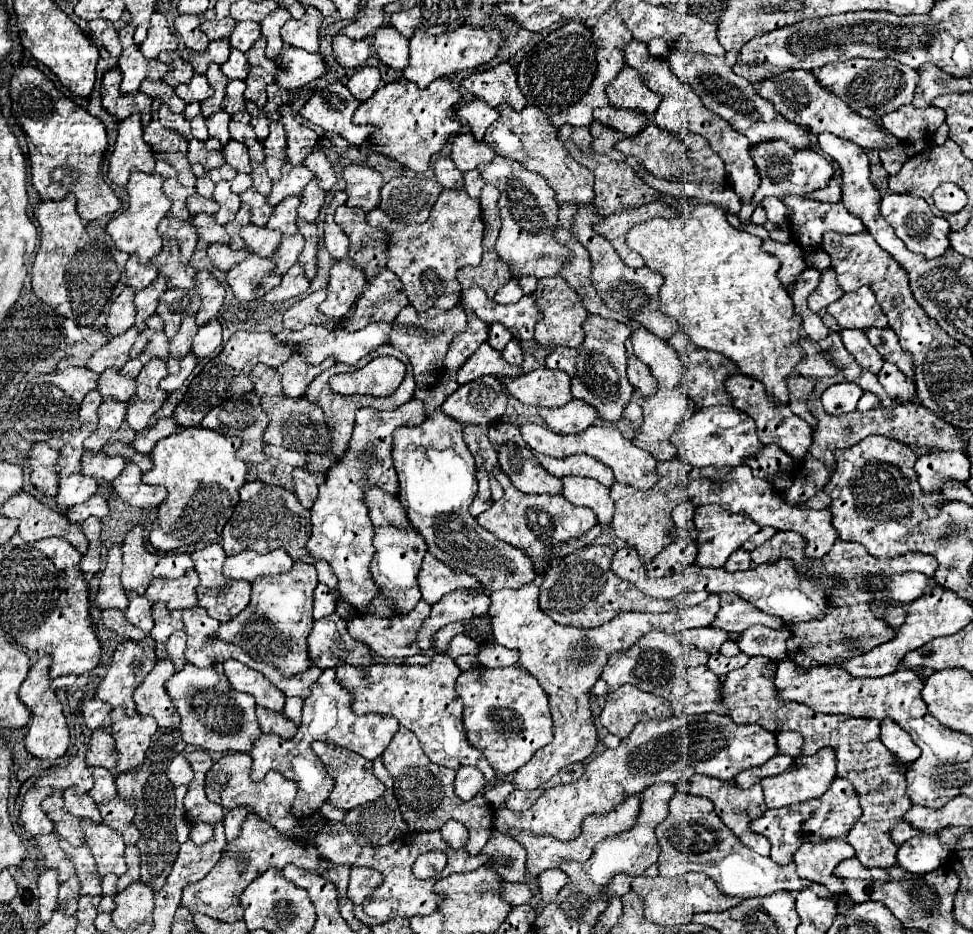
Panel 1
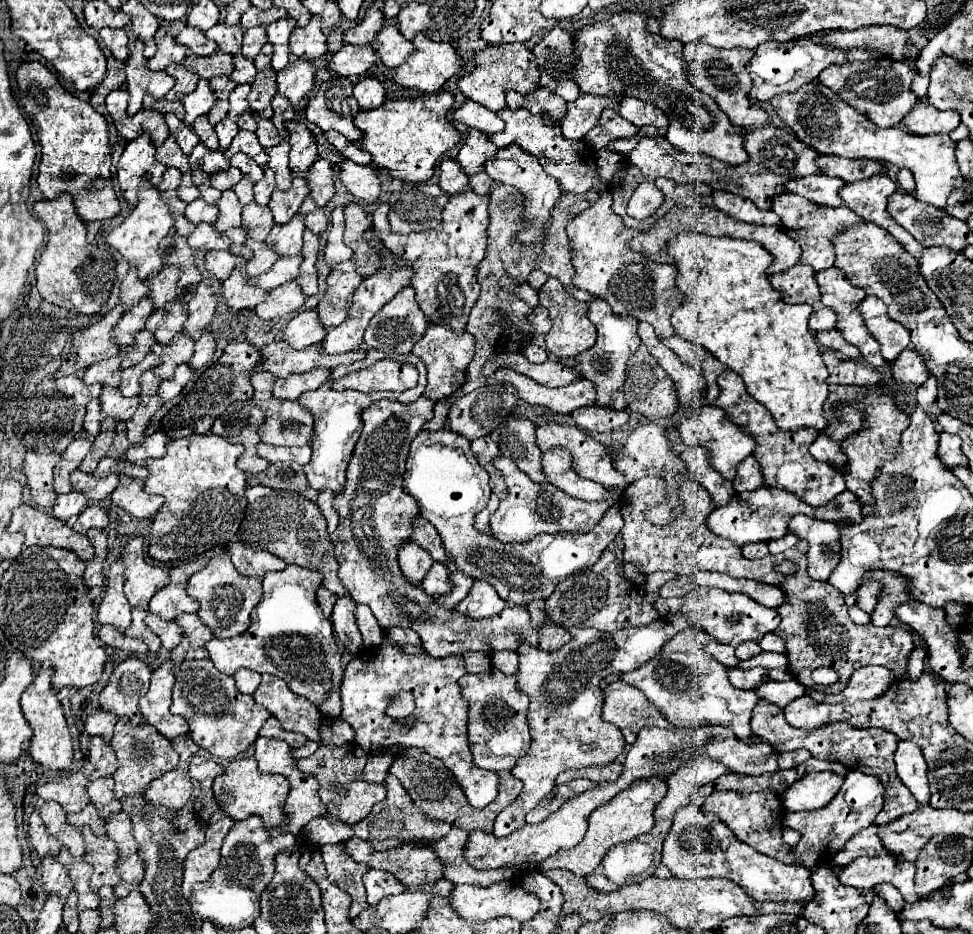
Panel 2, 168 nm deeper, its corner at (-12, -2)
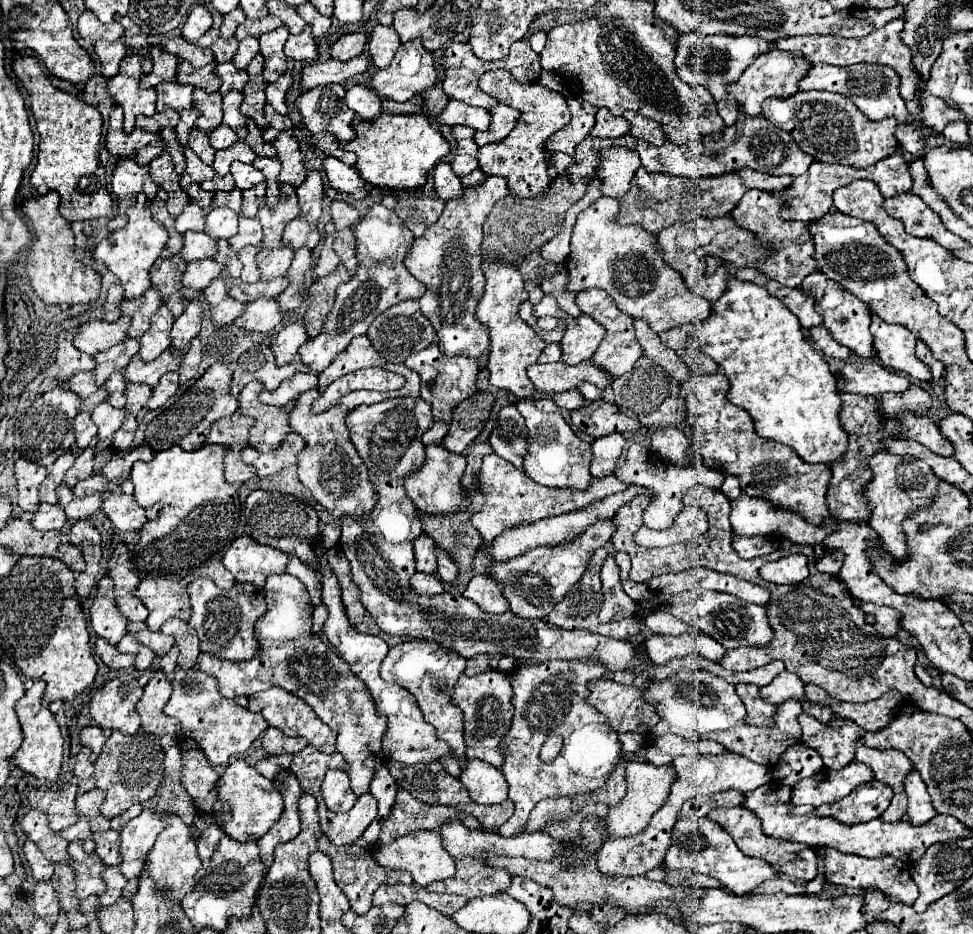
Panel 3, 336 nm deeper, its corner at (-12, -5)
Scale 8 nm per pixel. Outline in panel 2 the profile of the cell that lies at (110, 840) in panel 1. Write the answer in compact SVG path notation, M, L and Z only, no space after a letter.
M82 827L82 837L86 845L84 859L94 867L90 877L90 889L98 891L102 885L116 887L120 883L120 877L116 873L118 849L114 841L110 841L108 837L96 837L90 827Z

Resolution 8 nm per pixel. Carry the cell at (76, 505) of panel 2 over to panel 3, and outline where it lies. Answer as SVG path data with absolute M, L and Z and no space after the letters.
M40 504L32 520L32 526L40 528L42 532L60 530L64 524L66 524L66 514L64 508L60 508L60 504Z

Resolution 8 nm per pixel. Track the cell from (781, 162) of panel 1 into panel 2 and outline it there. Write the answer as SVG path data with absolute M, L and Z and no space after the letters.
M772 123L762 129L744 131L744 137L746 137L744 149L748 153L748 161L742 165L722 163L708 155L698 155L698 153L690 155L690 153L676 151L662 135L652 137L652 139L650 137L642 139L636 145L636 149L628 155L628 159L632 165L642 169L642 173L648 181L652 181L656 177L666 177L676 183L704 181L712 189L722 189L722 191L746 197L764 211L768 211L768 207L770 207L770 197L784 193L784 185L790 179L820 173L818 167L814 165L814 159L818 157L818 153L814 149L810 149L808 145L804 145L802 141L798 141L796 135L790 129L786 129L786 125L782 125L782 123Z

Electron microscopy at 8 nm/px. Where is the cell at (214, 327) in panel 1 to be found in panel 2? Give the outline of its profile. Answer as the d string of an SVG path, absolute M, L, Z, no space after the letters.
M204 329L204 333L200 335L200 339L194 343L194 355L188 361L190 369L192 371L202 369L210 361L212 355L214 355L214 335L208 329Z

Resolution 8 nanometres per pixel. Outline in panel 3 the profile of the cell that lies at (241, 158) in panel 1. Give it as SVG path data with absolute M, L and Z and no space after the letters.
M234 162L234 164L230 166L230 174L234 176L236 186L238 186L240 190L252 188L252 186L256 186L256 184L260 184L260 182L266 180L266 176L264 176L260 170L256 170L252 164L248 166L248 164L242 164L242 162Z

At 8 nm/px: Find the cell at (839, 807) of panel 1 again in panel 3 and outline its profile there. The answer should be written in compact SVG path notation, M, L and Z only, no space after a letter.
M872 780L850 792L846 798L834 802L834 804L824 804L816 808L818 816L830 816L842 824L860 824L860 822L870 822L874 818L880 818L882 812L890 806L892 800L892 788Z

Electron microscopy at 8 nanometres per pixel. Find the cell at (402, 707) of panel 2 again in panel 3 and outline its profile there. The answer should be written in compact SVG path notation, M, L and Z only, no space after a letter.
M274 574L264 584L266 614L256 622L258 652L250 660L222 660L212 652L198 656L198 668L218 678L218 690L226 698L250 696L254 692L280 686L302 698L336 734L336 750L348 762L348 776L356 796L368 792L376 764L382 764L380 742L386 732L386 718L376 714L376 704L362 680L358 680L344 658L332 652L318 634L312 632L312 608L306 586L292 574Z

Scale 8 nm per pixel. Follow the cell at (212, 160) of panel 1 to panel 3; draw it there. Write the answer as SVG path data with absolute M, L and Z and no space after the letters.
M188 146L184 148L184 156L186 156L186 172L192 176L192 182L204 182L204 180L210 180L212 176L216 176L216 170L214 166L210 168L208 164L204 164Z

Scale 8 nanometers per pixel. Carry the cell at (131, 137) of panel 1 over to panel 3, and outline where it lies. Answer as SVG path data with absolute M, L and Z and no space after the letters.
M122 158L112 174L112 192L116 194L118 206L124 214L126 208L134 206L140 192L152 200L158 192L158 184L154 184L150 176L150 166L140 166L134 158Z

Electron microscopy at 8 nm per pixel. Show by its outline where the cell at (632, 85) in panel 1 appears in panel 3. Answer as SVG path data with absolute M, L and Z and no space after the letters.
M632 110L624 112L624 118L630 122L630 134L632 136L646 140L650 144L656 144L656 146L666 142L666 134L662 132L662 126L658 122L650 120L646 116L640 116L638 112L632 112Z

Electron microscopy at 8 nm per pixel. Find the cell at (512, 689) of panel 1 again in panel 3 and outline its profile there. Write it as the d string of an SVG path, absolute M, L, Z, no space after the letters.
M490 670L484 674L478 674L474 678L460 676L456 682L452 702L462 708L464 712L464 738L466 738L466 758L468 760L482 760L492 764L494 768L502 766L502 740L508 734L508 728L512 724L514 708L512 708L512 686L508 674L500 670Z

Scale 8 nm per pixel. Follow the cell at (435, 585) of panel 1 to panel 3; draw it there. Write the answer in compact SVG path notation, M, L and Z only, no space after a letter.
M416 572L412 576L412 588L418 594L426 594L426 596L434 596L434 594L444 592L442 582L434 574L420 574L420 572Z

